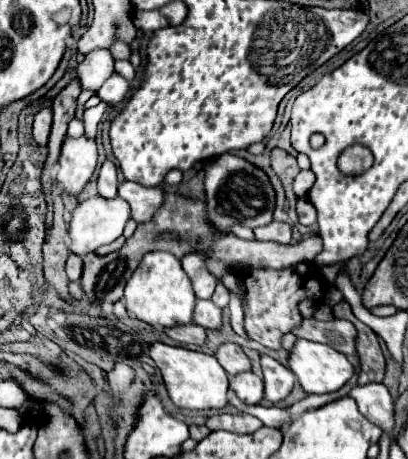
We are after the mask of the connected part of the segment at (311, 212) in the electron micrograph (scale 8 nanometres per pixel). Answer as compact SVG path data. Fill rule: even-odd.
M304 197L298 199L296 213L298 213L298 219L302 225L314 225L316 223L316 209L308 199L304 199Z

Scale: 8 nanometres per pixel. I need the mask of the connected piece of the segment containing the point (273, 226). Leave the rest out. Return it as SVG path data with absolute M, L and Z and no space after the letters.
M272 221L266 227L256 227L254 235L258 241L276 241L280 245L288 245L292 239L292 227L288 223Z

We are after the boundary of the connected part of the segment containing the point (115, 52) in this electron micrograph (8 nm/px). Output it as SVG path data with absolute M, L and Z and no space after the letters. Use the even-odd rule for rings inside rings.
M116 39L116 41L112 43L112 47L110 47L110 53L112 53L114 59L128 59L128 57L130 57L130 47L128 47L124 41Z

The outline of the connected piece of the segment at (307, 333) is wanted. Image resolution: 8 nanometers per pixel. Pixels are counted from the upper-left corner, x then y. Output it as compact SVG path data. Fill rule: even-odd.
M304 319L292 333L300 339L326 343L334 347L336 351L352 357L356 353L356 329L352 323L334 319L334 321L316 321L316 319Z

